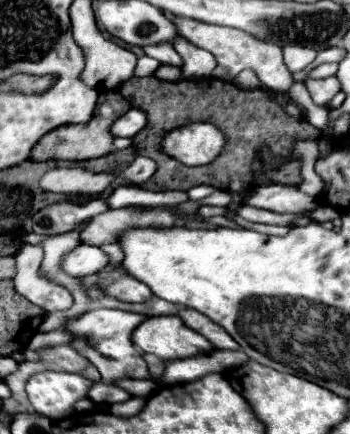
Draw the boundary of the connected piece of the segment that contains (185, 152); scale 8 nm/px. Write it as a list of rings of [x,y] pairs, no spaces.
[[[193,122],[191,126],[181,126],[165,134],[161,150],[181,164],[193,167],[213,162],[219,156],[223,144],[225,138],[217,126]]]

